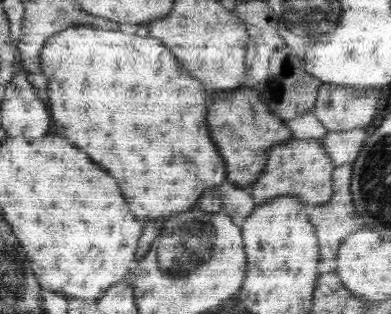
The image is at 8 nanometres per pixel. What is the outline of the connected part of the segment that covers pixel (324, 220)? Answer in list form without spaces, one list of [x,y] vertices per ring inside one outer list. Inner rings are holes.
[[[351,165],[335,166],[333,169],[333,195],[331,199],[323,205],[307,206],[309,217],[311,217],[311,223],[315,225],[315,234],[319,237],[319,251],[321,251],[321,261],[329,261],[329,259],[335,259],[337,255],[337,249],[343,241],[343,237],[347,237],[349,233],[353,233],[360,226],[360,223],[355,223],[359,219],[355,206],[353,203],[353,196],[351,193],[351,175],[353,167]]]

